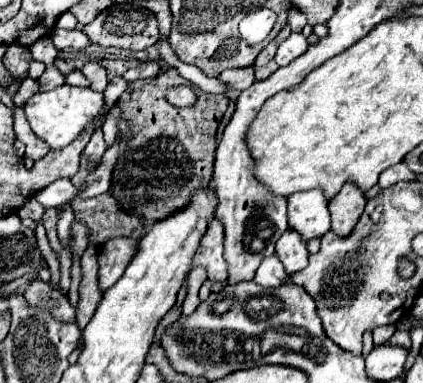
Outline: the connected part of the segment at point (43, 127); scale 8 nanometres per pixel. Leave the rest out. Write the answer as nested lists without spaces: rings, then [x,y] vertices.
[[[59,86],[49,92],[35,92],[27,102],[25,102],[25,116],[31,124],[31,130],[45,140],[53,150],[63,148],[71,144],[89,122],[95,118],[103,118],[105,102],[103,94],[95,92],[91,88],[79,88],[79,86]]]

